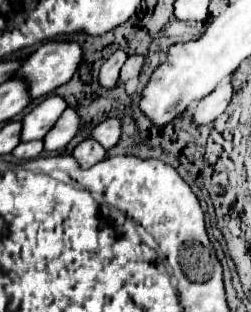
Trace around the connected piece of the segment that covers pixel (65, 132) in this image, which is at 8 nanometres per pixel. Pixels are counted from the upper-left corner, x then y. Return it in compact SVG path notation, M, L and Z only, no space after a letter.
M65 110L61 118L55 122L55 126L45 134L43 138L43 150L53 152L69 144L69 140L77 134L77 112L75 110Z

